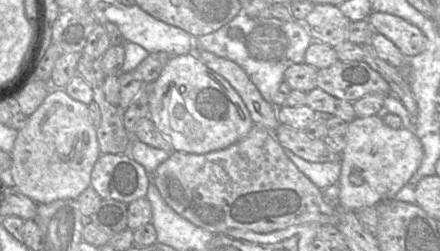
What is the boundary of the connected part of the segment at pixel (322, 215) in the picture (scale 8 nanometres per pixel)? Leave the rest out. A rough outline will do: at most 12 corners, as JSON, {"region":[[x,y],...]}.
{"region":[[273,132],[204,154],[172,151],[150,176],[213,234],[271,233],[342,209]]}

